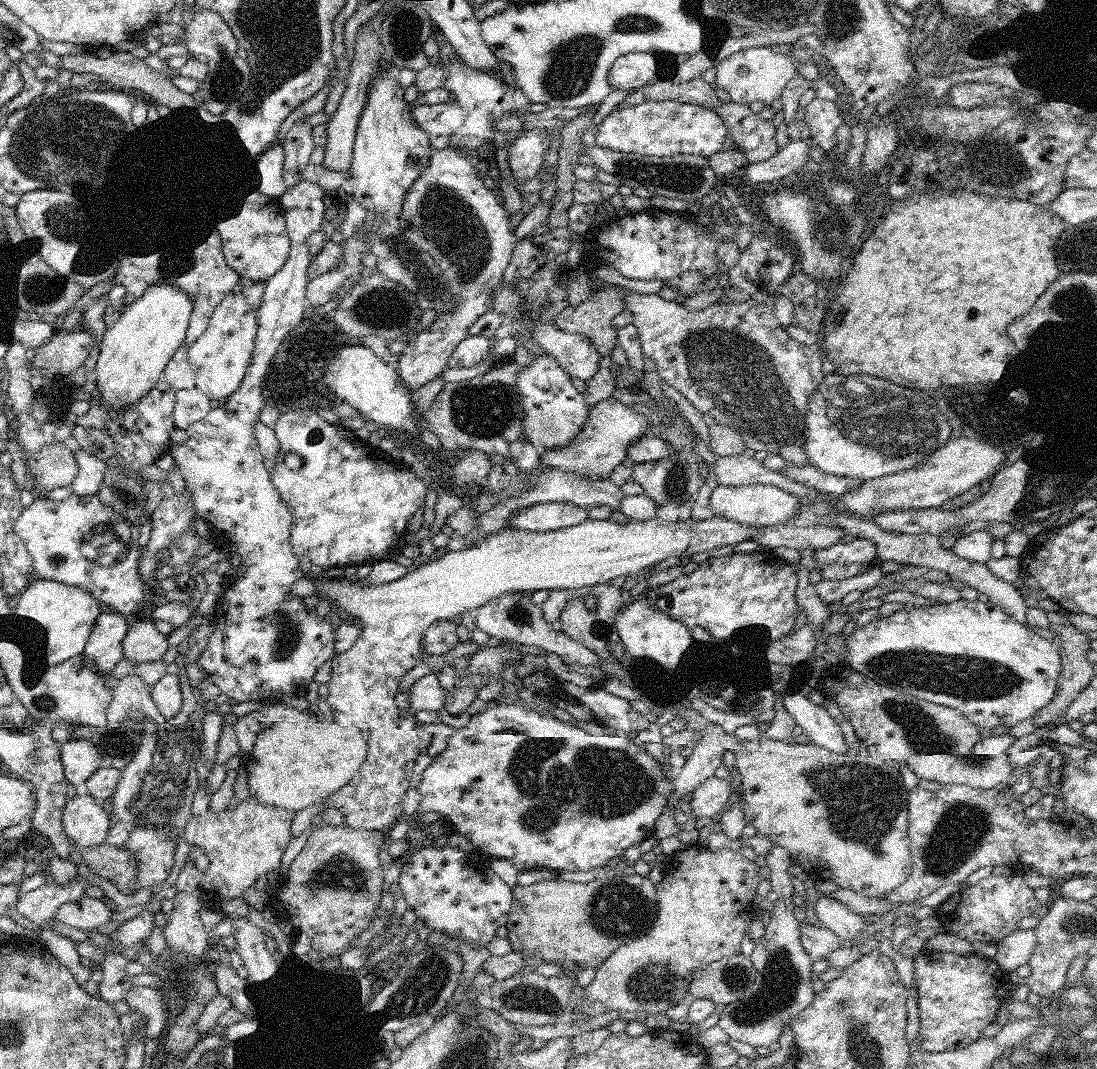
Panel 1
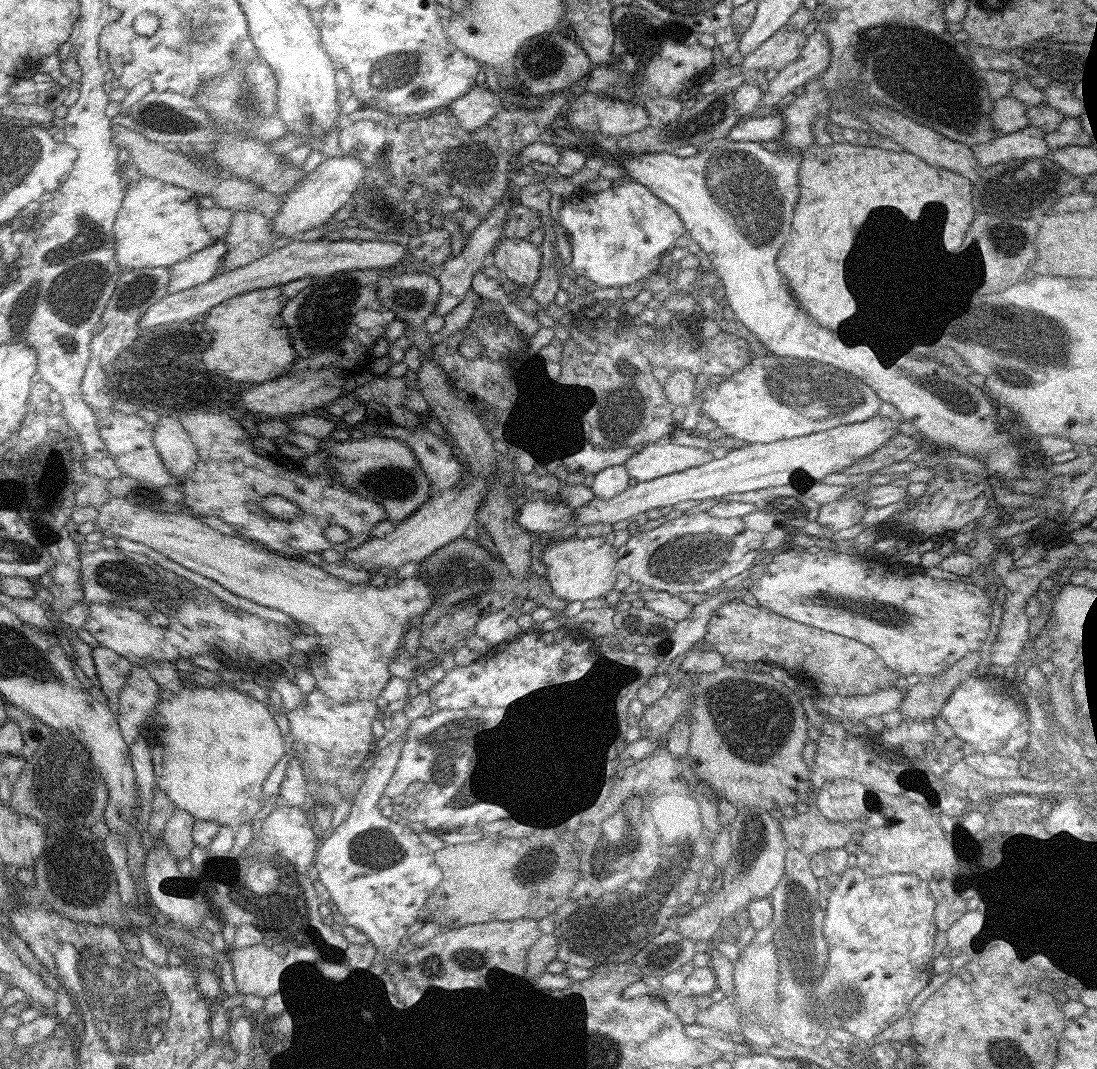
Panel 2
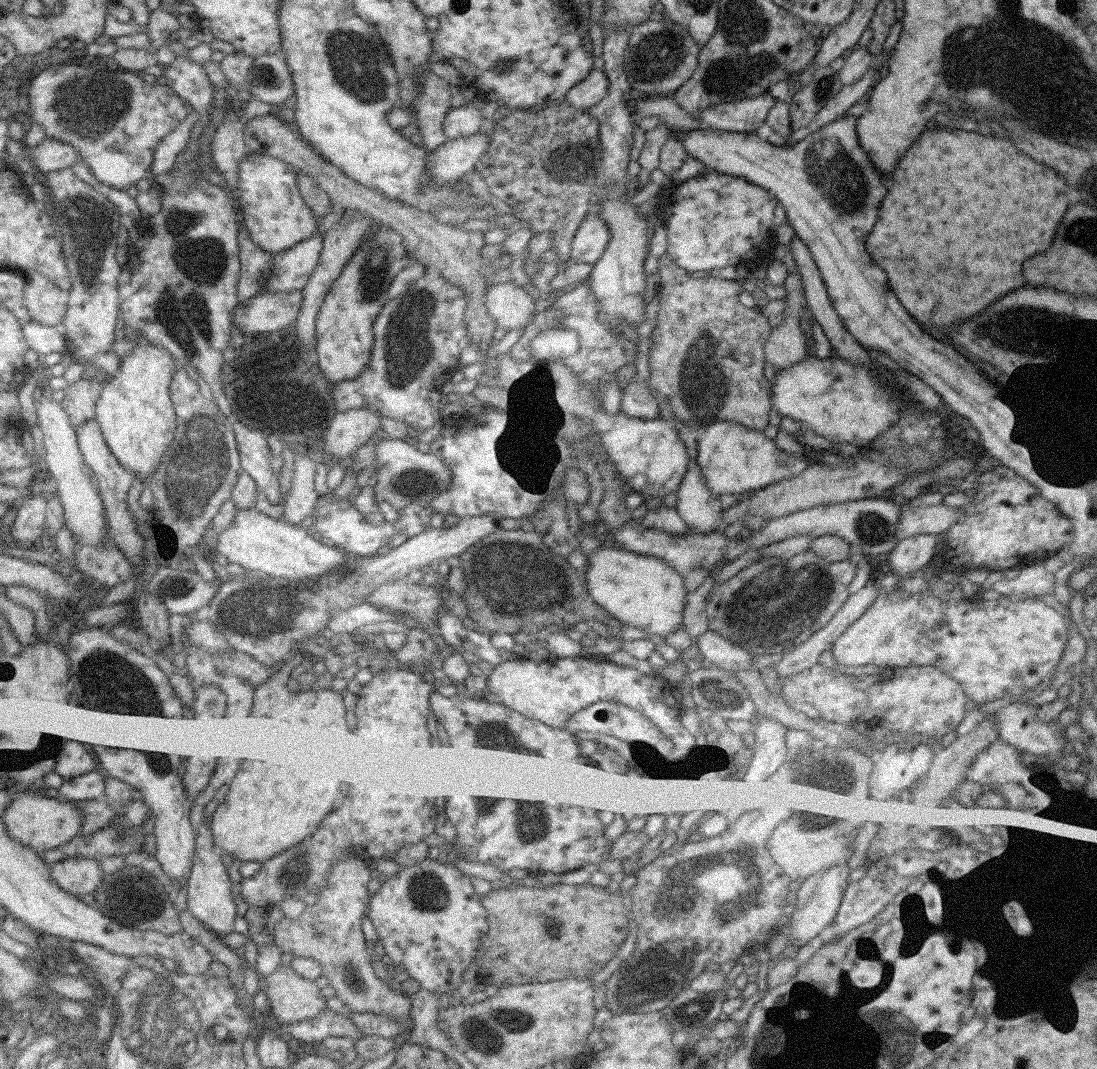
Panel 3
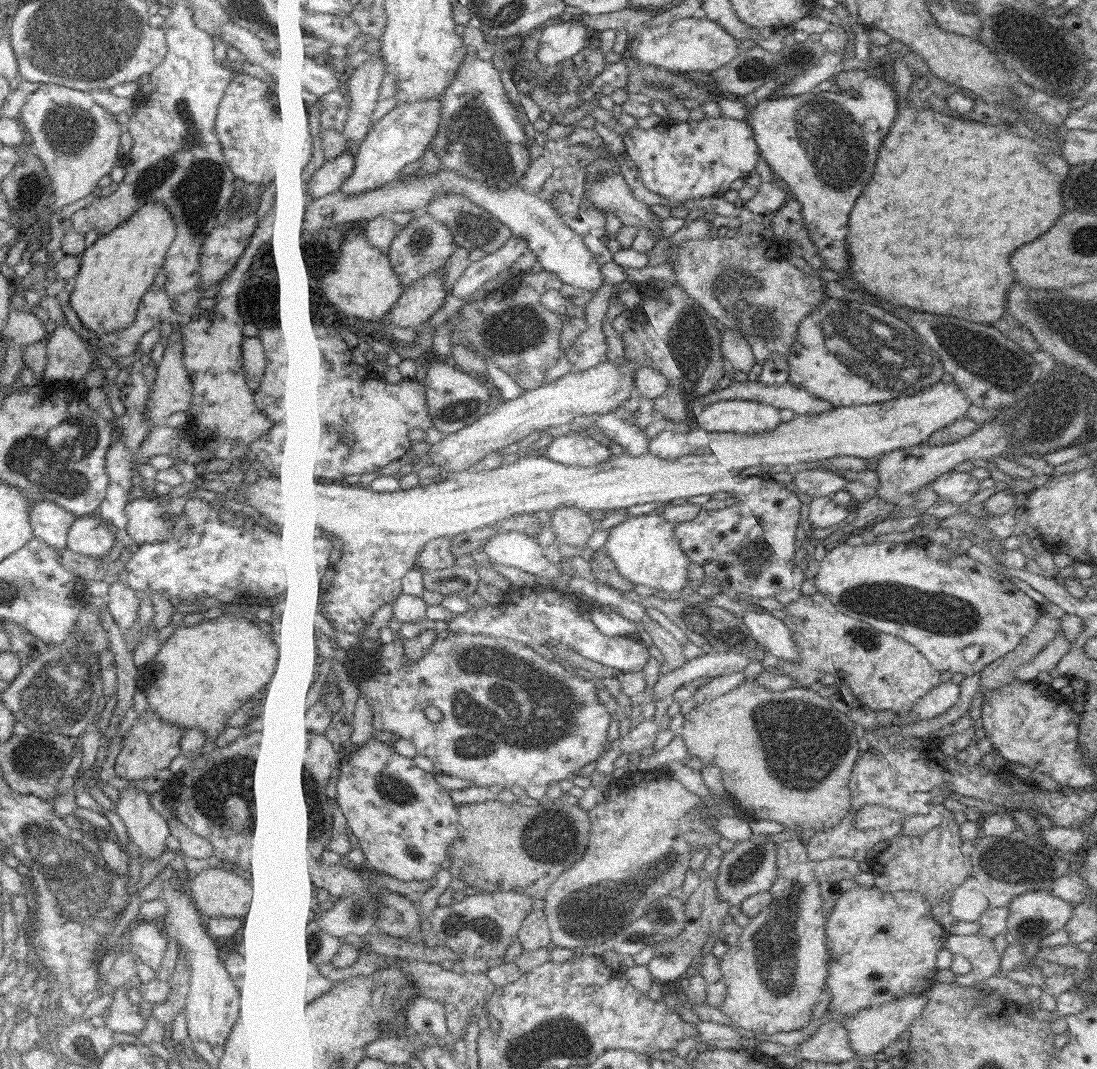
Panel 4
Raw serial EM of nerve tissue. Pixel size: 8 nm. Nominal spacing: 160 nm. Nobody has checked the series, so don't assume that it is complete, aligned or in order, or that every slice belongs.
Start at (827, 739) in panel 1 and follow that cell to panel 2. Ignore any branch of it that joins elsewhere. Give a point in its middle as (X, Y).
(667, 604)

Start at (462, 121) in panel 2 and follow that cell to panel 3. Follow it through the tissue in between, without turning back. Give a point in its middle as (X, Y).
(589, 93)

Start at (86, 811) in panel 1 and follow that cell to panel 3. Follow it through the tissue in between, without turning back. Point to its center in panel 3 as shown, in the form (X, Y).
(79, 876)

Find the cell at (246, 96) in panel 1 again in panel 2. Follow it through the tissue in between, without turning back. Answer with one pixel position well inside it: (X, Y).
(203, 35)

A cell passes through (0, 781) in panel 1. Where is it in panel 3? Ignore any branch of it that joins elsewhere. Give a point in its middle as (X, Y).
(42, 823)

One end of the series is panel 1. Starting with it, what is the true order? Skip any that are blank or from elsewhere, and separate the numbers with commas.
1, 4, 2, 3

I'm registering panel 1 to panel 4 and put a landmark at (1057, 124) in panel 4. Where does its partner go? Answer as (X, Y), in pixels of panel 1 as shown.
(1055, 179)

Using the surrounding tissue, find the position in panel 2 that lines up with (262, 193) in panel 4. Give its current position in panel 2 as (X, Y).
(162, 283)

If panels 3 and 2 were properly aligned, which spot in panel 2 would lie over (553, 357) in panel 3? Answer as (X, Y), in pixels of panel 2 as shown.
(485, 361)

